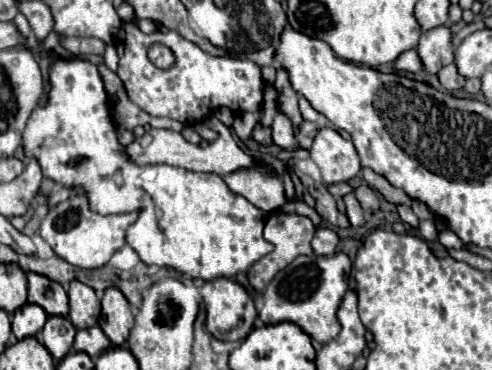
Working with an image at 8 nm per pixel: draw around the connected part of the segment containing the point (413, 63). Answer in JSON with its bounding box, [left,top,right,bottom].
[393,50,423,72]

